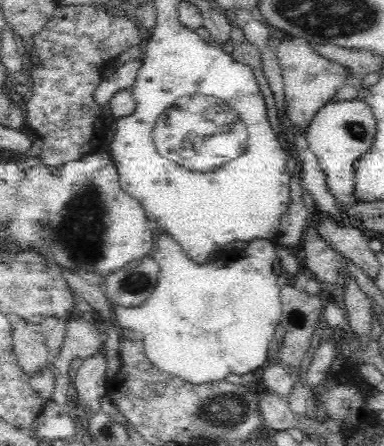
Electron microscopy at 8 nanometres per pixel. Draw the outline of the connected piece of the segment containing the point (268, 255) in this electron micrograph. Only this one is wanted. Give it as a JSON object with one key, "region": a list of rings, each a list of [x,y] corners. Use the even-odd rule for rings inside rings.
{"region":[[[161,235],[151,257],[159,263],[159,283],[148,299],[135,308],[112,305],[114,324],[143,335],[148,360],[161,371],[187,383],[202,385],[222,381],[233,373],[245,375],[267,363],[267,349],[282,317],[279,291],[288,283],[276,255],[275,242],[257,238],[241,251],[229,251],[219,261],[199,265],[169,235]]]}

